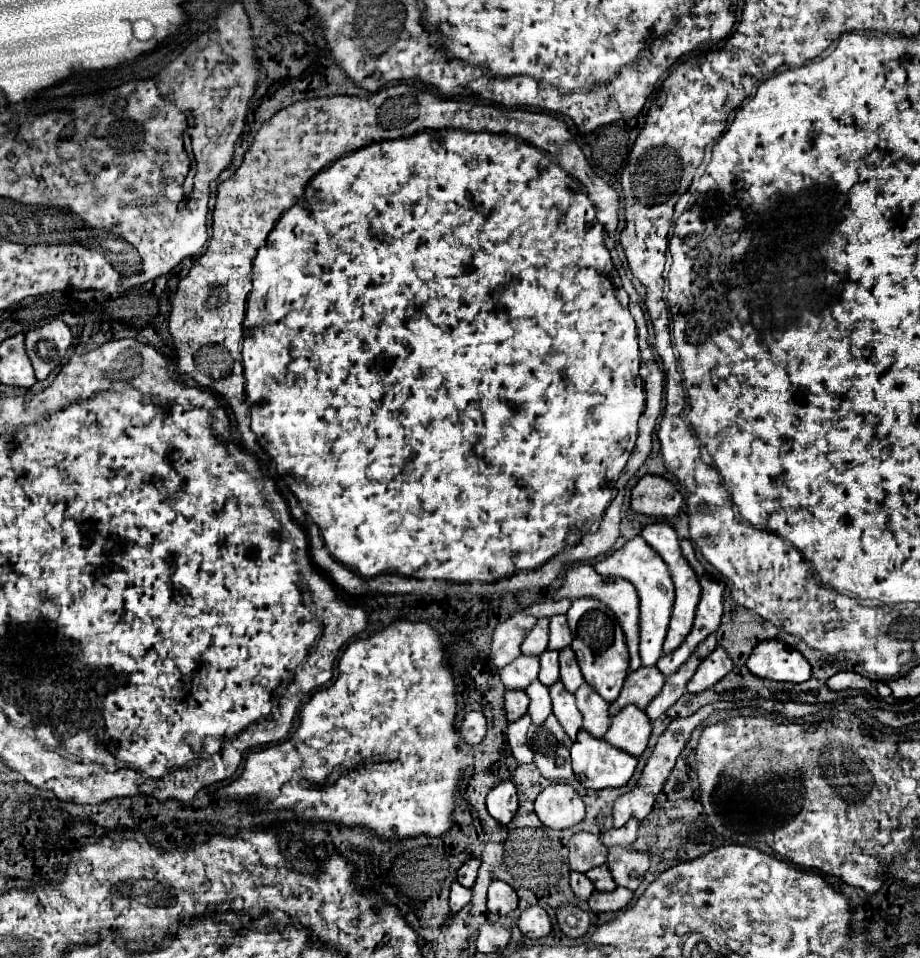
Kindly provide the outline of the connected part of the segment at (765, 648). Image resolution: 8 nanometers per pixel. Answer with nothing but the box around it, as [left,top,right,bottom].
[748,641,810,683]

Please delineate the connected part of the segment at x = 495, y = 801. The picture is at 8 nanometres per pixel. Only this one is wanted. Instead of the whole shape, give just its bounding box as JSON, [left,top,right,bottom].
[486,781,518,825]

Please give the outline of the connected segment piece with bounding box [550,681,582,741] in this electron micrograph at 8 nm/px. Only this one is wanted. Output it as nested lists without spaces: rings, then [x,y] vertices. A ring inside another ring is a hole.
[[[558,681],[550,687],[550,697],[552,697],[552,705],[554,705],[554,715],[558,717],[560,725],[568,733],[568,737],[574,741],[576,733],[582,729],[582,719],[580,719],[580,711],[576,709],[574,695],[564,689],[562,681]]]

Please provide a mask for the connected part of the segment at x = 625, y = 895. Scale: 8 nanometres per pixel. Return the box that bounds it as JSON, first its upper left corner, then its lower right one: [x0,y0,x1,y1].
[588,887,632,913]

